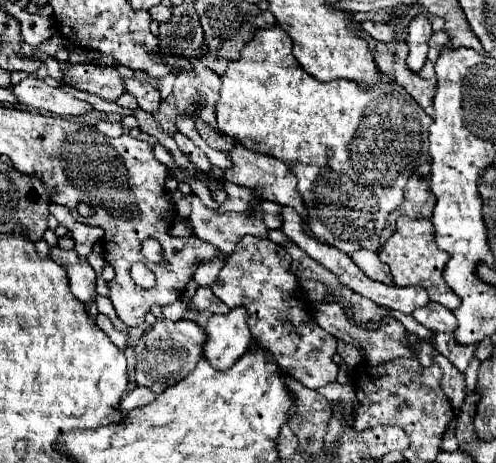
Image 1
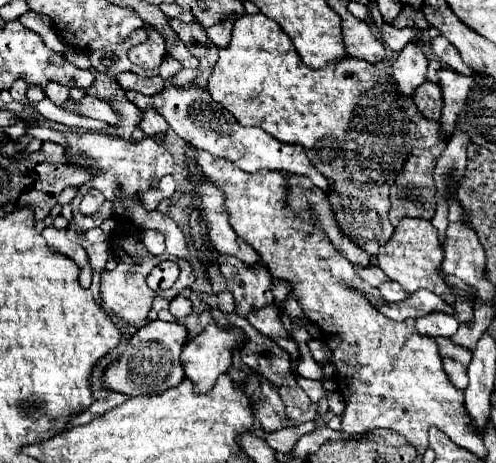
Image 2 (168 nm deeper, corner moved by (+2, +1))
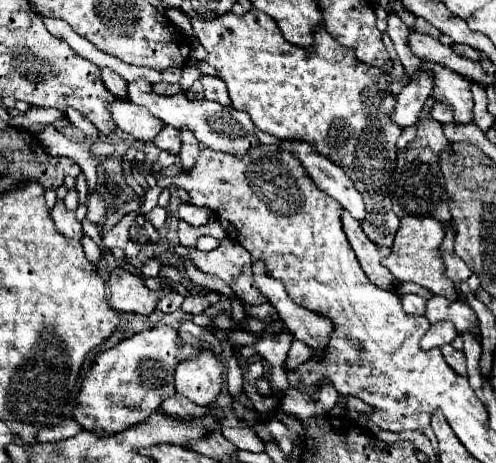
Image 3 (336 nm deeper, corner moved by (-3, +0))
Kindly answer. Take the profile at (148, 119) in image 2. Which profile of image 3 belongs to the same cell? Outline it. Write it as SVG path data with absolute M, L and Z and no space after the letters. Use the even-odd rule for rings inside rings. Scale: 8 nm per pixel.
M166 125L166 129L162 129L162 133L154 139L156 147L162 149L162 151L168 151L168 153L178 153L180 151L180 137L178 137L178 129L170 129Z

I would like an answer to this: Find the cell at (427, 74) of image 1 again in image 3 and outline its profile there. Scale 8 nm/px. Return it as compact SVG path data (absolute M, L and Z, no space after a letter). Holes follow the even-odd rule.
M436 103L434 109L432 109L432 117L442 125L454 123L454 113L452 113L450 105L446 105L446 103Z

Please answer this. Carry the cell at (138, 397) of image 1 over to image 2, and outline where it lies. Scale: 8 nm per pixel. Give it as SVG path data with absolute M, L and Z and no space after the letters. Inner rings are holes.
M103 386L99 388L99 392L97 392L95 396L97 396L97 400L95 400L83 414L75 416L75 418L71 420L71 426L87 424L89 420L93 420L93 418L97 418L97 416L103 416L107 410L111 410L111 408L123 404L125 400L129 400L129 396L125 396L125 394L121 394L121 392L115 392L115 390L105 390Z

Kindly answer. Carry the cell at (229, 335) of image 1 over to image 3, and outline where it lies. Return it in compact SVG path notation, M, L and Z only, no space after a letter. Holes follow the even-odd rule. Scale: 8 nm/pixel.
M194 349L192 359L182 361L174 373L174 387L196 405L212 405L222 389L222 361L210 349Z

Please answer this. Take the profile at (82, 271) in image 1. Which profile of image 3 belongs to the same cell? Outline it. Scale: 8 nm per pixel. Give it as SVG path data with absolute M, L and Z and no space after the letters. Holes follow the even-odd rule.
M62 199L56 201L56 205L52 209L52 219L56 223L56 229L62 231L66 237L82 239L82 225L80 225L80 221L76 219L76 215L72 211L66 209Z

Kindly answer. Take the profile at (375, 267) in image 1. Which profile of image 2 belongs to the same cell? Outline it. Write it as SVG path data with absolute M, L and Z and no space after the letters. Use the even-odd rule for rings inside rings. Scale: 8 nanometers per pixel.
M391 280L383 282L377 290L381 292L381 296L383 296L385 300L393 300L393 302L397 302L397 300L405 300L405 296L409 296L397 282L391 282Z

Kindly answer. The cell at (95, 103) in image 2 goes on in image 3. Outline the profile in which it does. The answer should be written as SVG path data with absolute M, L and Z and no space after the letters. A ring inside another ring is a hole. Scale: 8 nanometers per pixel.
M114 101L114 105L110 105L110 113L114 117L114 123L138 141L154 141L154 137L166 125L150 111L134 105L132 101Z

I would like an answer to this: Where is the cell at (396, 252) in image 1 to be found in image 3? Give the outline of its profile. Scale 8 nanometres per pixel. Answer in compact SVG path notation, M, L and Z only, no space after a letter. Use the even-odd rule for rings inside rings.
M402 217L400 219L400 229L396 231L396 237L394 237L394 245L392 245L392 253L384 259L384 267L400 281L412 281L412 283L418 283L426 289L430 289L434 295L442 295L446 299L458 299L458 293L456 293L456 287L454 283L444 277L444 271L446 271L446 265L440 257L440 243L444 239L444 225L438 223L436 219L432 217L424 217L424 219L418 219L418 217Z

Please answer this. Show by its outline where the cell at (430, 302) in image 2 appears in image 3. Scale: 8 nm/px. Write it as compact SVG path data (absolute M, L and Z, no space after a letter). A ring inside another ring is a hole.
M434 295L426 305L426 319L430 323L438 321L452 321L456 325L458 335L470 333L474 337L480 337L480 325L476 313L470 309L464 301L450 301L446 297Z

